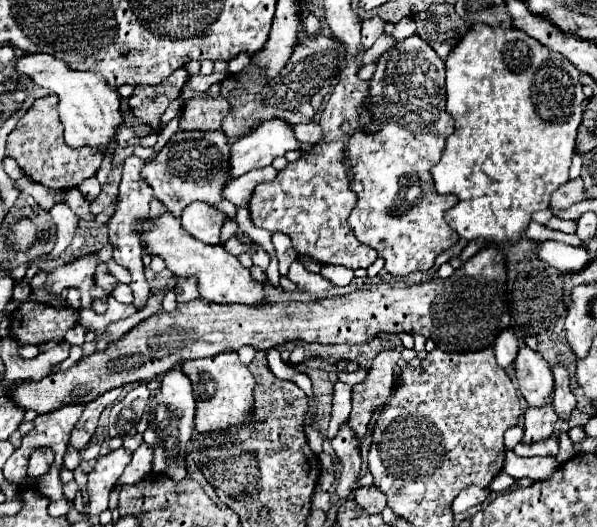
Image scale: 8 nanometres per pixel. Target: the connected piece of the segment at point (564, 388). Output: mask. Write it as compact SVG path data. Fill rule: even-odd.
M556 364L552 368L554 374L554 382L556 382L556 390L554 390L554 410L558 414L558 418L568 420L572 410L576 408L576 396L570 392L570 376L568 370L562 364Z

